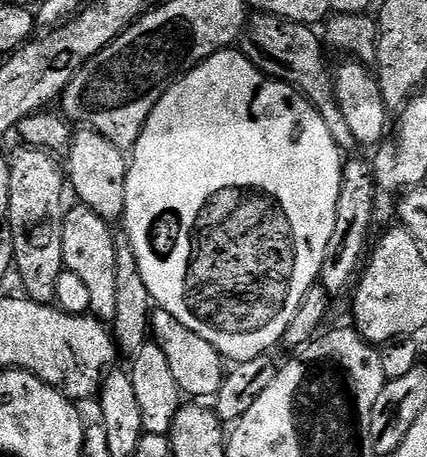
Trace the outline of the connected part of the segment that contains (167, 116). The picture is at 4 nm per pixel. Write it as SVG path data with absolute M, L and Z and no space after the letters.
M240 49L219 51L202 61L169 87L162 101L158 101L150 113L136 146L130 151L122 227L128 231L134 245L151 302L178 317L178 321L182 321L186 329L198 333L202 341L210 341L225 360L244 363L248 359L267 356L268 350L283 340L290 321L294 321L294 313L298 313L298 305L302 305L302 297L306 297L311 287L317 286L322 261L326 257L326 245L330 245L330 233L334 233L343 172L341 149L305 94L291 84L260 71Z

